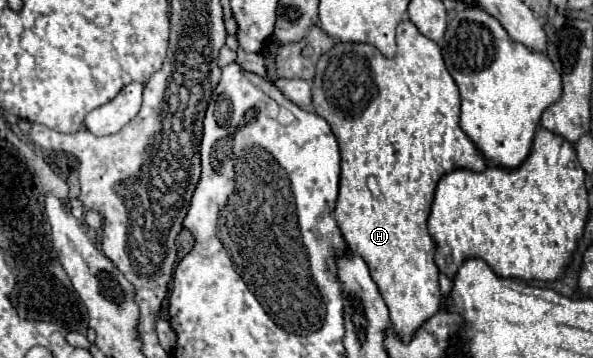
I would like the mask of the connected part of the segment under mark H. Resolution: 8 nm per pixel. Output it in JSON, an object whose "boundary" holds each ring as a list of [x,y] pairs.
{"boundary":[[[405,20],[397,26],[397,54],[393,58],[383,58],[383,54],[369,44],[335,44],[329,52],[325,52],[325,56],[319,58],[317,62],[317,72],[315,72],[315,80],[313,80],[313,106],[315,112],[327,120],[327,124],[331,126],[337,142],[339,142],[339,150],[341,150],[341,180],[339,180],[339,198],[337,198],[337,208],[335,208],[335,220],[337,226],[341,228],[341,234],[345,236],[345,242],[349,246],[349,250],[355,256],[361,256],[371,272],[373,282],[377,284],[389,314],[391,314],[391,324],[393,330],[397,332],[399,340],[409,342],[413,338],[413,334],[433,316],[439,312],[439,304],[441,304],[441,294],[439,294],[439,270],[433,262],[433,252],[435,252],[435,242],[431,240],[431,234],[427,232],[427,218],[431,212],[431,204],[433,204],[433,194],[435,194],[435,186],[441,180],[441,176],[445,176],[447,172],[453,170],[473,170],[473,172],[483,172],[487,168],[485,158],[479,154],[479,150],[475,148],[475,144],[465,136],[465,132],[459,128],[459,88],[453,82],[451,74],[445,68],[443,56],[439,46],[425,38],[413,22]]]}

